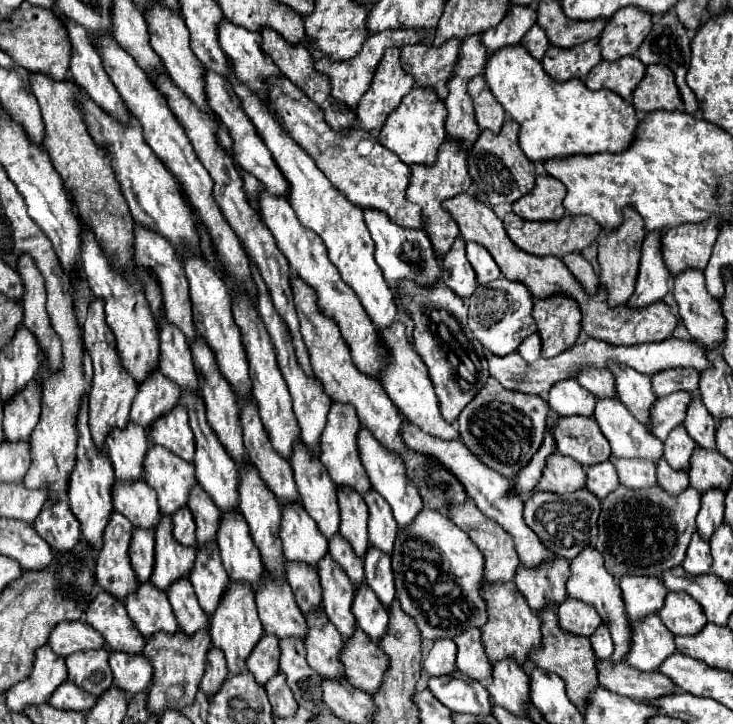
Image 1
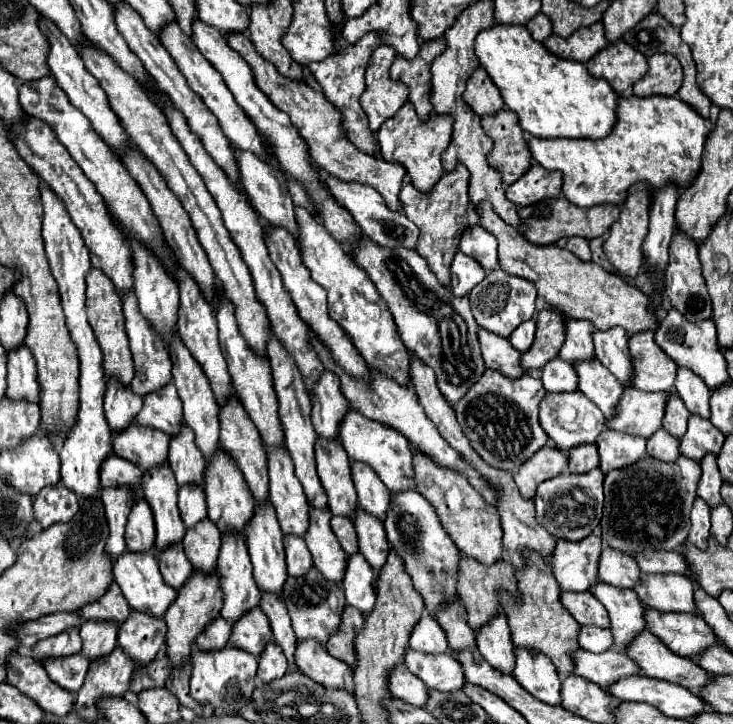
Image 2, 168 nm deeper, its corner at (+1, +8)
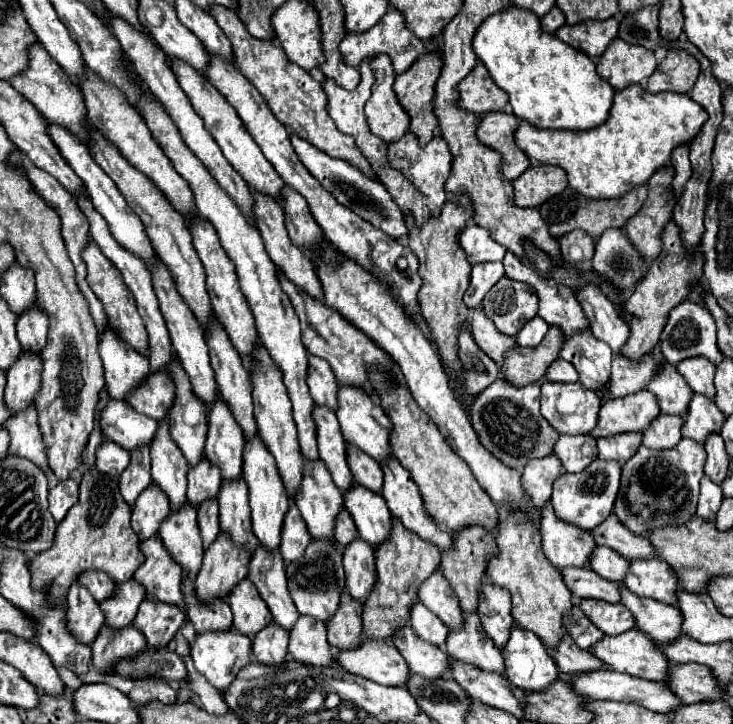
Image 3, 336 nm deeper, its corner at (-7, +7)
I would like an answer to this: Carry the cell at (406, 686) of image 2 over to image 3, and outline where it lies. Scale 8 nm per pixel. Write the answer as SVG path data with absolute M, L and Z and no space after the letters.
M365 640L357 650L343 650L337 654L337 662L345 670L383 686L405 686L411 676L405 658L383 640Z

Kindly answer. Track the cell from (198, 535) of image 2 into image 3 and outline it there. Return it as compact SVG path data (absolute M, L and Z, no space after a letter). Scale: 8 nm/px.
M205 502L205 506L201 506L201 510L197 510L197 522L199 522L201 538L203 538L203 548L207 548L211 542L217 540L217 536L221 532L217 502Z

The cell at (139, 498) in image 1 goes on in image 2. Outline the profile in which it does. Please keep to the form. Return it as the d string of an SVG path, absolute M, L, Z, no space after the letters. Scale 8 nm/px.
M113 455L113 457L109 457L109 461L105 461L105 469L101 469L101 485L103 487L129 485L135 493L135 501L139 501L139 499L143 499L141 475L143 475L143 471L139 465L133 465L127 459Z

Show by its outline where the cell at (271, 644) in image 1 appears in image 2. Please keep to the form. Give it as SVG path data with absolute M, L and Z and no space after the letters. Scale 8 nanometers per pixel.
M253 609L253 613L245 613L245 617L233 625L229 645L245 649L253 655L261 655L269 639L273 639L273 633L267 615L261 609Z

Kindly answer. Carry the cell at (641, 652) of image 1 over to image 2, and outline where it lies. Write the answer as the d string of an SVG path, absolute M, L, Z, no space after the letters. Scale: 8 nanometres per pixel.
M603 581L593 585L591 593L607 607L611 617L611 633L615 633L613 649L621 651L629 641L645 631L645 605L633 589L621 589Z

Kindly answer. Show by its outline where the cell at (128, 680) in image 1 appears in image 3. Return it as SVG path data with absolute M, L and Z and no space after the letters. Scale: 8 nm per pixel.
M141 602L133 626L141 630L149 650L165 650L169 640L177 634L185 614L177 606L159 602Z

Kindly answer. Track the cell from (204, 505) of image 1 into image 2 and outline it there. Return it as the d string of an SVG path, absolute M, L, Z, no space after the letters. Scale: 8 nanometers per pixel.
M181 423L181 433L171 437L169 441L169 465L177 477L177 483L199 483L203 485L205 457L197 453L197 445L193 445L193 431L189 425Z

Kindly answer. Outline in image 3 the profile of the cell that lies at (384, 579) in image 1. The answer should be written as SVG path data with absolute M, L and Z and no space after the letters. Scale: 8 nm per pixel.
M351 486L351 490L345 492L345 508L351 514L359 536L373 548L389 540L393 522L381 494L373 494L363 486Z

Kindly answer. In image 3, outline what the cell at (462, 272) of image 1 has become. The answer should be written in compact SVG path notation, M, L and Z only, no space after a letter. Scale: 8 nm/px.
M495 262L495 264L475 264L471 270L471 282L469 288L465 292L465 304L469 308L481 304L483 296L491 290L491 286L505 274L503 264Z

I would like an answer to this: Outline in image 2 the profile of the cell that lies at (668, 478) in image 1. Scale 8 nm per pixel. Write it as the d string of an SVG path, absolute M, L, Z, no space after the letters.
M657 429L647 439L647 455L661 459L661 461L675 461L679 455L679 441L671 433L665 433L665 429Z

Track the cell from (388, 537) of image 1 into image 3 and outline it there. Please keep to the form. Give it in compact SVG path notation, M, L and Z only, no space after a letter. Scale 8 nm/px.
M347 444L347 462L351 466L351 474L359 486L365 486L371 492L381 492L383 488L383 470L379 462L373 462L367 454L361 454L355 446Z

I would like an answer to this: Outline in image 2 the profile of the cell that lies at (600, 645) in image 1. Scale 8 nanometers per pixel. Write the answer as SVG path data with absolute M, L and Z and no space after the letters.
M581 627L579 629L579 647L591 653L607 651L613 645L613 635L609 629L599 627Z

